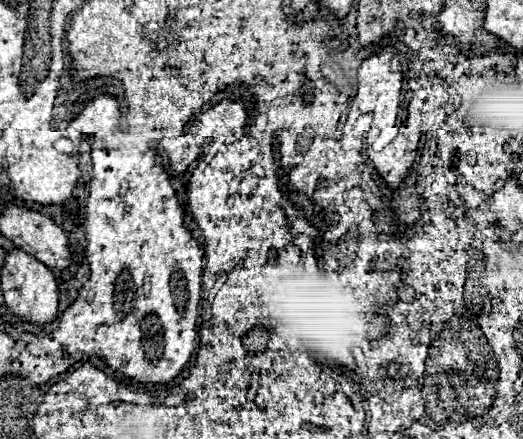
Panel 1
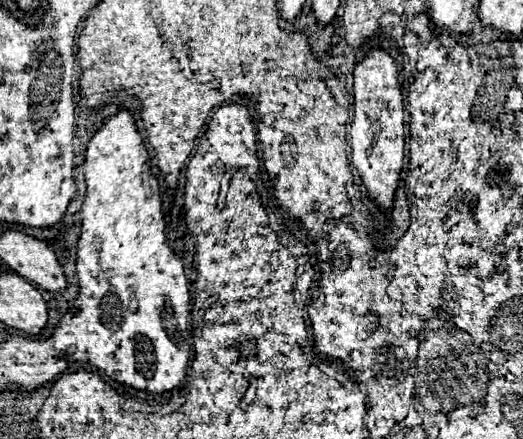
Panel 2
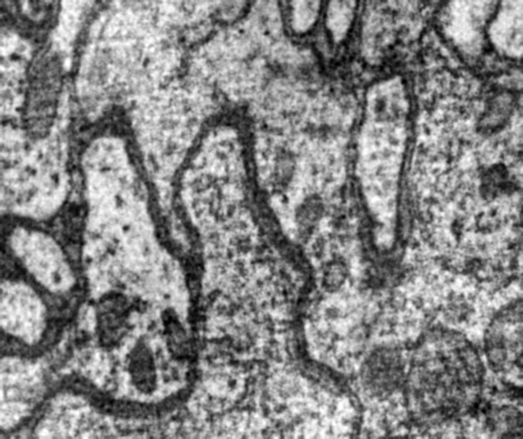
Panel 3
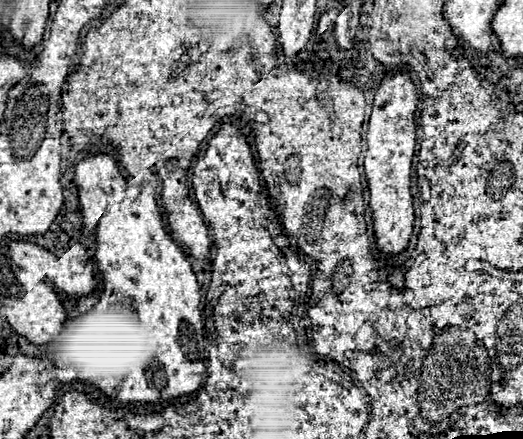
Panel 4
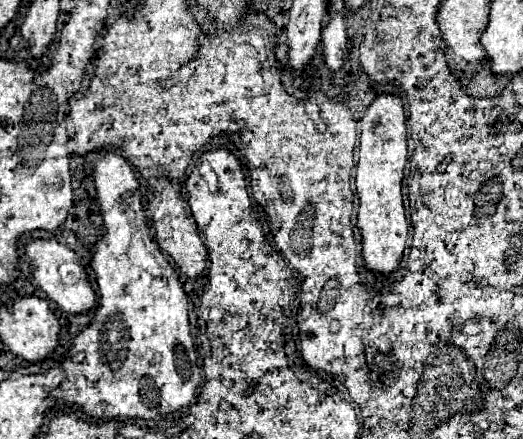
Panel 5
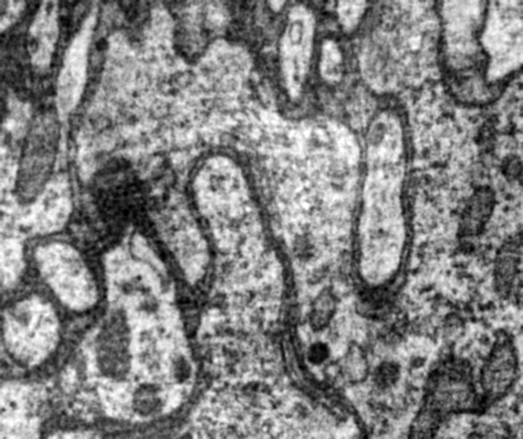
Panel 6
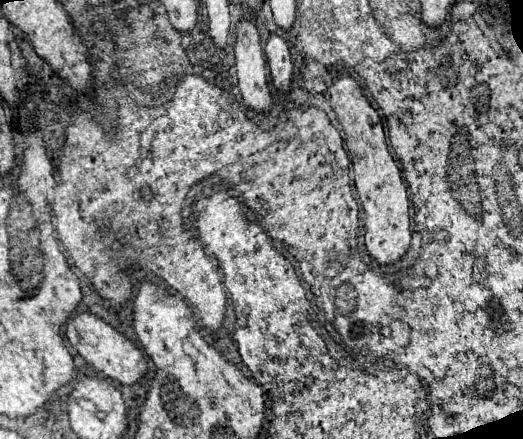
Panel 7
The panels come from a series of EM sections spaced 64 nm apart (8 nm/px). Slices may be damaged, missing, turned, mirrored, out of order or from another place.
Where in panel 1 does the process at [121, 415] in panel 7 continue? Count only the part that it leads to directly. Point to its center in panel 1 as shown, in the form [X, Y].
[30, 289]

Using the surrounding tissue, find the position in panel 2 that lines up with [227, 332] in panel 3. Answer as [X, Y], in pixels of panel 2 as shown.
[229, 334]

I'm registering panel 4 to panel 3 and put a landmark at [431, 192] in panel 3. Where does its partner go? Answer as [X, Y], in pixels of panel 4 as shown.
[440, 183]

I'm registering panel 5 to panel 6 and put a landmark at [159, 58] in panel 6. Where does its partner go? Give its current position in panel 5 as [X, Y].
[166, 59]

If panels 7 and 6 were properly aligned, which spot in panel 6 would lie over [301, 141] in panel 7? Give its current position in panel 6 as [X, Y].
[323, 164]

